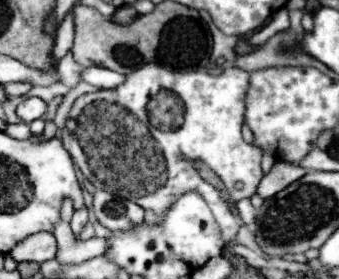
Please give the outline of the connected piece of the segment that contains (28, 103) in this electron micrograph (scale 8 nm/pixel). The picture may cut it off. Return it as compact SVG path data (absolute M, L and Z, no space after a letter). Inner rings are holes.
M25 98L19 106L17 106L17 116L23 120L23 122L33 122L37 118L43 118L47 110L47 102L41 100L41 98Z

